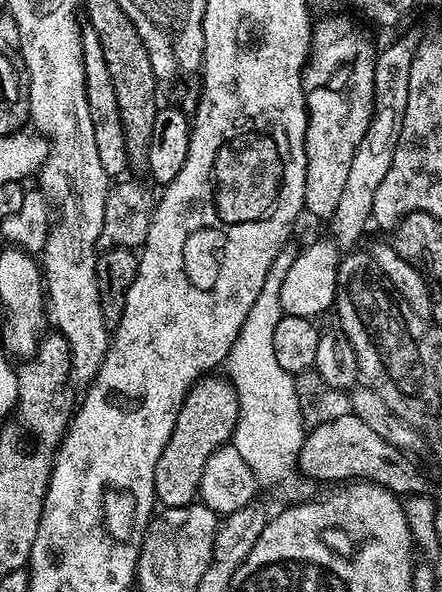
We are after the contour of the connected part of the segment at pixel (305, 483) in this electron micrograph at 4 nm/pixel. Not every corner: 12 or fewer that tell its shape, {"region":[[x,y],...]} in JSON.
{"region":[[288,242],[225,361],[233,436],[260,485],[291,498],[305,425],[294,375],[273,354]]}

